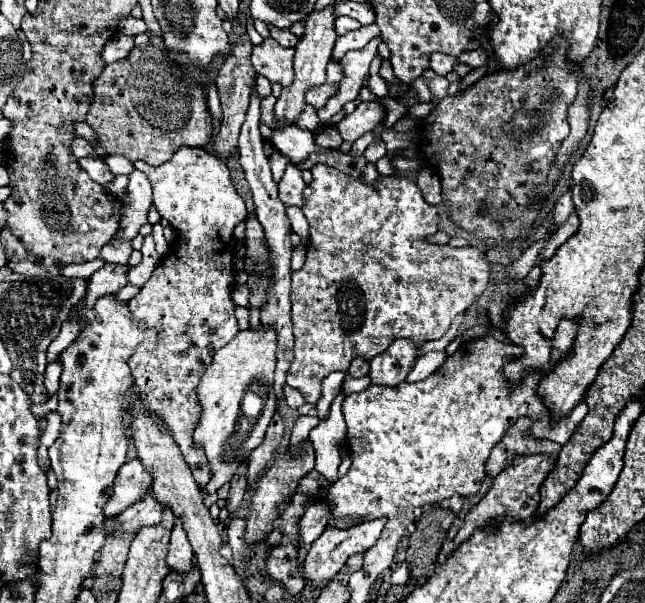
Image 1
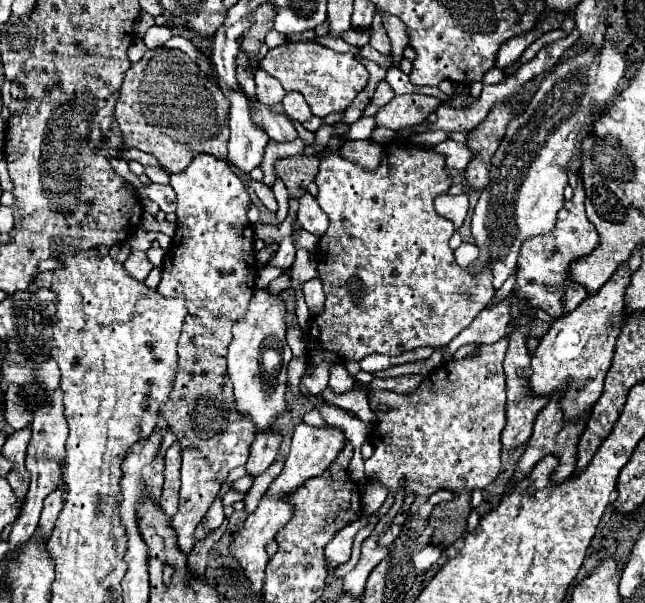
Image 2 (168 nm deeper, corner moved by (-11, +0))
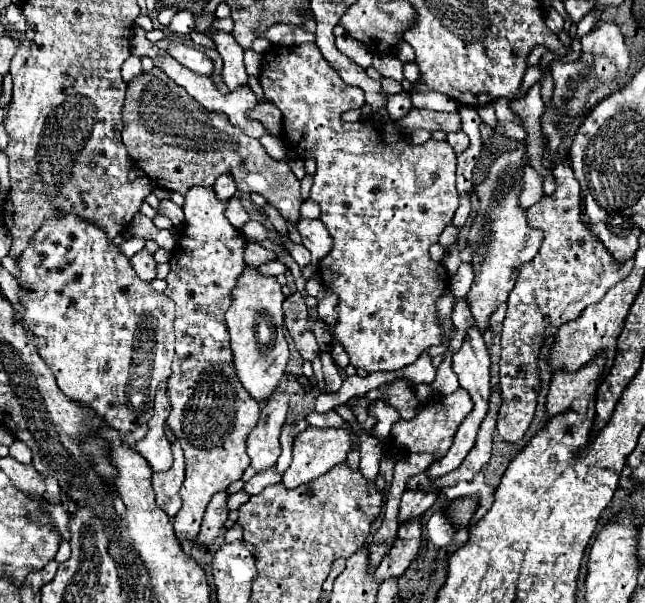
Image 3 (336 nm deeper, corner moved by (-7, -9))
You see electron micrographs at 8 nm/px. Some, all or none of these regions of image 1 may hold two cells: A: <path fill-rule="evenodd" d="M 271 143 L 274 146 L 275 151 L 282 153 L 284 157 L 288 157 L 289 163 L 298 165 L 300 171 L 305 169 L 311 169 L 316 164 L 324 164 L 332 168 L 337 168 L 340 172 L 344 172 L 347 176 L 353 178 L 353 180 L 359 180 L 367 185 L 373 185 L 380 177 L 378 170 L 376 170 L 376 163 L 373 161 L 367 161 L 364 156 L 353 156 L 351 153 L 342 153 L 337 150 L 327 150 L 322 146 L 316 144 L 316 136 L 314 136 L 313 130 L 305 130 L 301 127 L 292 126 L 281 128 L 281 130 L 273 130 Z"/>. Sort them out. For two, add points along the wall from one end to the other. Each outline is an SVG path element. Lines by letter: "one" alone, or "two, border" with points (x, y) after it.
A: two, border (327, 150), (313, 151), (298, 165)

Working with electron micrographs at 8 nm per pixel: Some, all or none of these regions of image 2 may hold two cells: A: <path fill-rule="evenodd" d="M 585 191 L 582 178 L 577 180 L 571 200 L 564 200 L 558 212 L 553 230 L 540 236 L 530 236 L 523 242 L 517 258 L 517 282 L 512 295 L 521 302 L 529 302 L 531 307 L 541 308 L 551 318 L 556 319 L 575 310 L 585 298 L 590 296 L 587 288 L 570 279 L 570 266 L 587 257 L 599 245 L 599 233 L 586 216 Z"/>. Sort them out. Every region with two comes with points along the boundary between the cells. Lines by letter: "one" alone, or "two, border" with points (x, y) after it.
A: one

